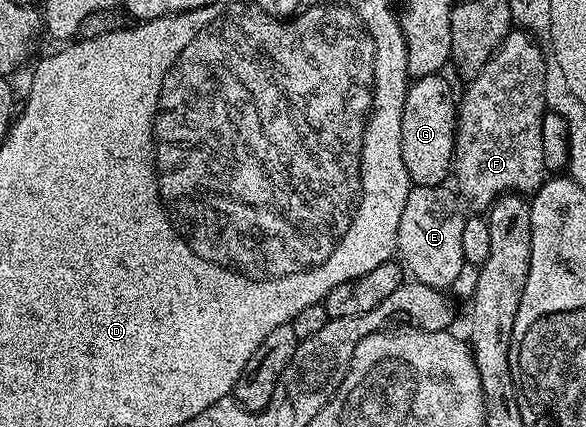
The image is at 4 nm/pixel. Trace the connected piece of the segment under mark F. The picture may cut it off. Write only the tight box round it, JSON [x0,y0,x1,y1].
[454,28,548,212]

